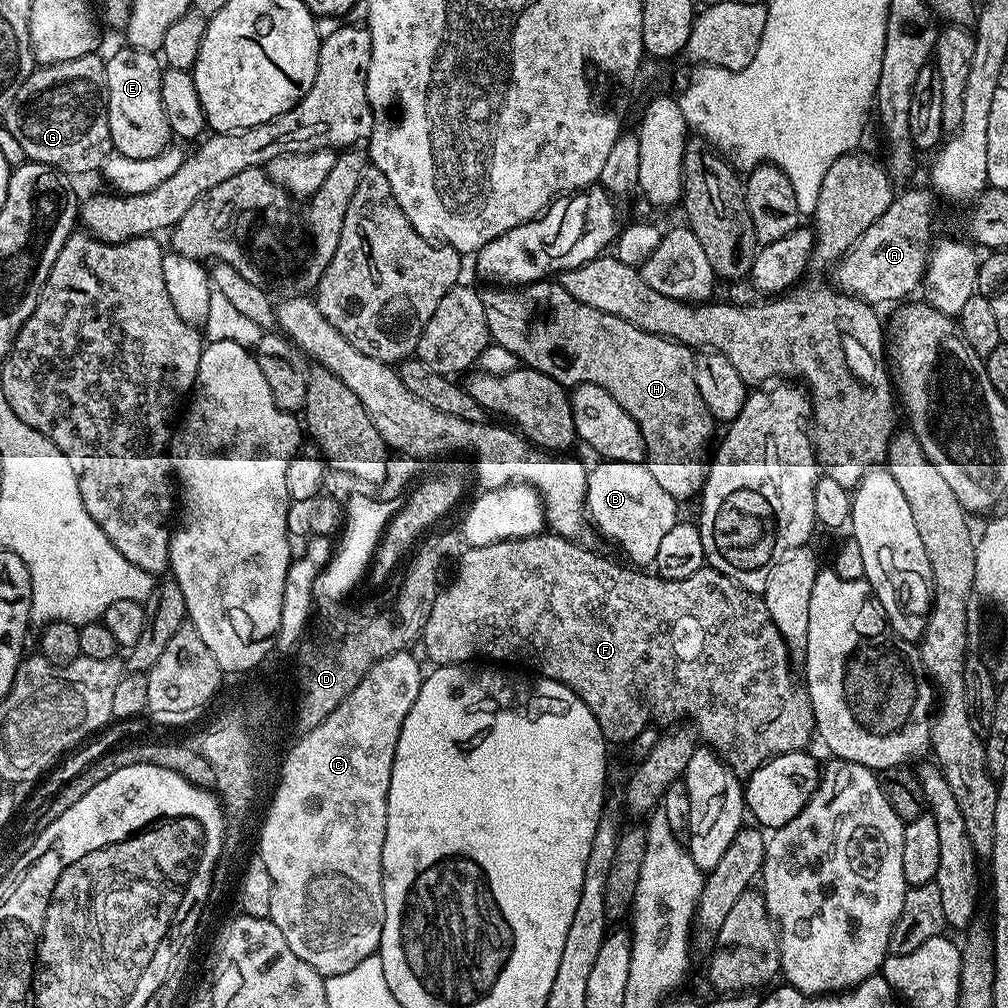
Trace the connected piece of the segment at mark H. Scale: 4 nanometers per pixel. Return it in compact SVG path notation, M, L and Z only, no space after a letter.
M548 278L525 288L516 286L505 290L500 286L492 287L496 288L480 292L486 310L489 337L513 352L527 367L536 368L542 374L554 377L560 384L602 386L602 390L606 390L606 394L610 394L610 398L614 398L614 402L618 402L622 410L626 410L626 414L634 418L644 439L646 463L652 469L656 481L662 485L662 490L666 490L666 494L670 494L678 502L684 502L692 495L695 497L706 475L704 447L712 436L714 419L708 413L706 402L702 402L702 394L698 394L698 382L694 382L696 358L693 349L668 336L636 328L614 314L594 310L594 306L586 306L578 302L578 298L570 298L570 294L562 290L559 282Z

